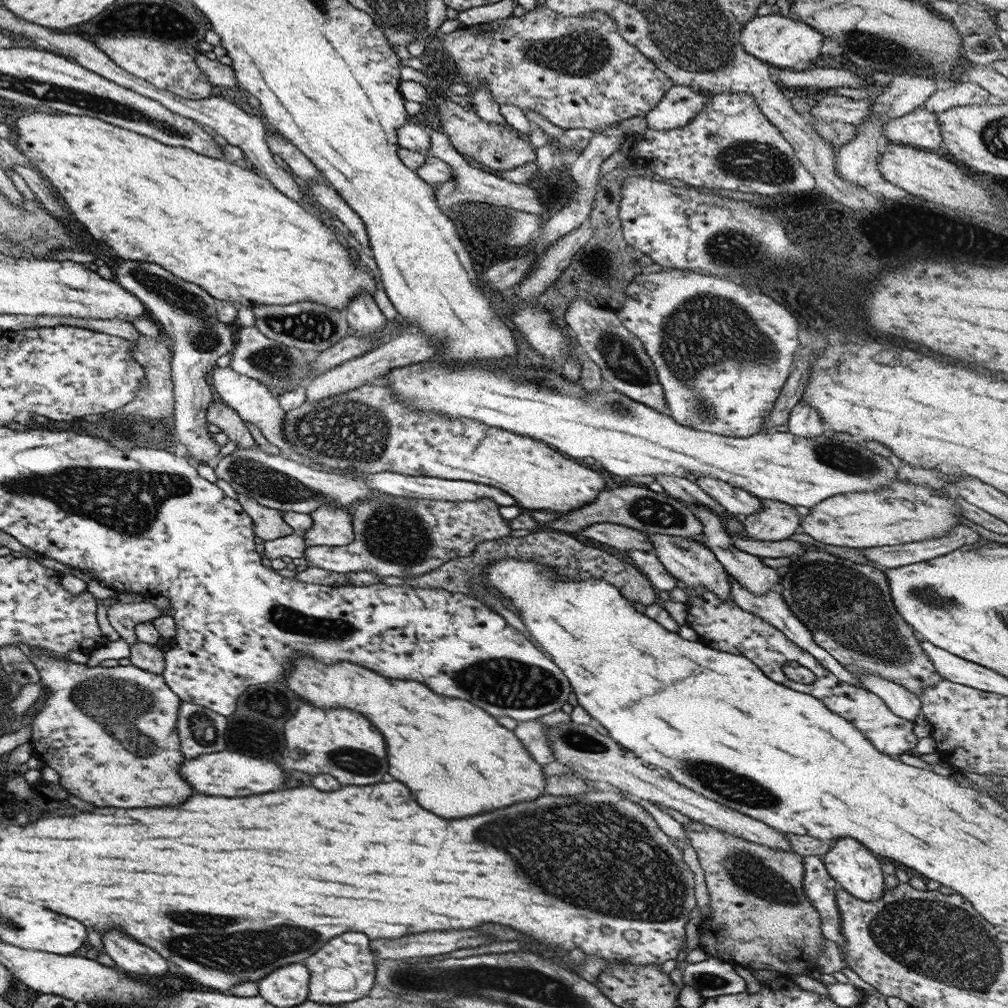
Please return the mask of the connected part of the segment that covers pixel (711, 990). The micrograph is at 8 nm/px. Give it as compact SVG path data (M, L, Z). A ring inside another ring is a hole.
M711 957L704 962L685 964L681 983L696 989L705 999L747 990L746 980L734 970L734 964Z

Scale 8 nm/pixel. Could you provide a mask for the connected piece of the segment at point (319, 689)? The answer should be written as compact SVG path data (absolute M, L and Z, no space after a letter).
M298 656L290 665L292 668L282 683L300 694L304 700L320 706L320 709L348 706L352 710L358 710L360 714L364 712L364 716L382 732L386 740L390 774L410 788L412 796L416 798L416 802L420 802L420 806L440 818L468 818L484 814L488 810L512 806L522 800L532 800L546 792L544 788L547 777L542 771L542 765L532 759L516 733L500 726L494 716L486 714L478 706L472 706L472 702L444 698L418 681L381 677L373 670L352 662L336 662L328 666L310 656Z

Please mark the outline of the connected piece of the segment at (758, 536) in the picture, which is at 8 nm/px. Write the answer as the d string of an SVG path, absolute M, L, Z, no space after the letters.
M758 498L762 501L763 510L742 519L744 538L755 541L778 542L789 539L792 534L800 531L801 518L794 511L794 506Z

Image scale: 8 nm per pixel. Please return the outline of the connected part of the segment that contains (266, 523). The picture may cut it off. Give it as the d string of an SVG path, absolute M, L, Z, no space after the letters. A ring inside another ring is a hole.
M238 494L237 501L252 520L255 536L262 538L265 542L291 535L294 532L293 528L284 522L280 511L265 508L260 502L256 502L246 494Z

